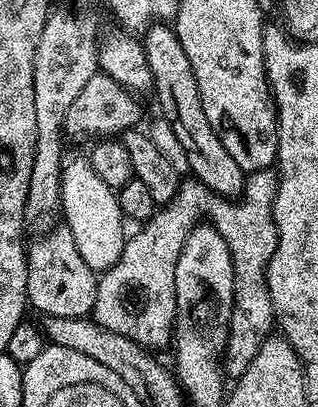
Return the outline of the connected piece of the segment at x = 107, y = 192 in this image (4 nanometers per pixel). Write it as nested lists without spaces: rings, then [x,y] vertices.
[[[86,160],[71,161],[68,165],[66,162],[61,169],[59,199],[62,220],[77,243],[77,251],[81,251],[81,259],[85,259],[87,266],[96,271],[113,267],[113,263],[119,261],[125,240],[122,235],[125,218],[119,209],[116,190],[101,183],[97,171],[93,171]]]

